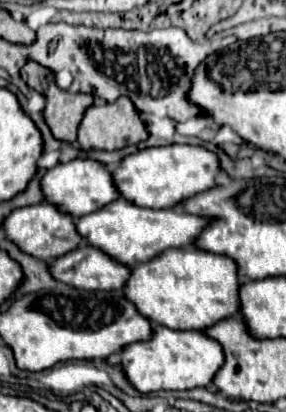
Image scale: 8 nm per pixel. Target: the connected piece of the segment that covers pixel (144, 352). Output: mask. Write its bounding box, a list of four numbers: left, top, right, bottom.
[121,324,223,394]

